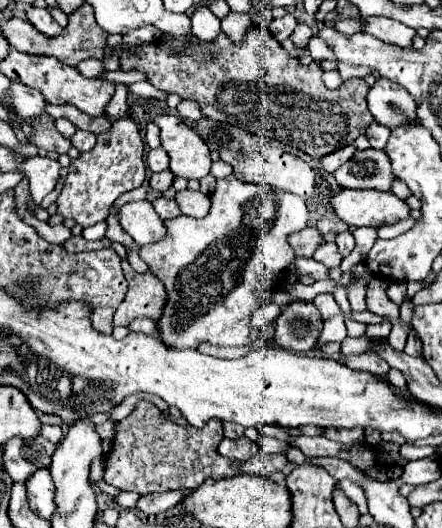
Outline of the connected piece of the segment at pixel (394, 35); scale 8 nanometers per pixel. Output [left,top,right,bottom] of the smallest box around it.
[361,17,415,47]

